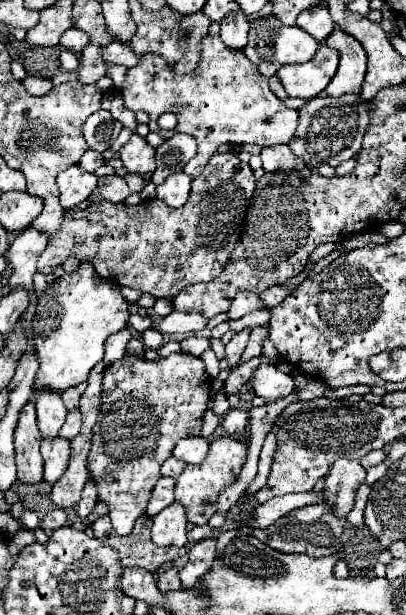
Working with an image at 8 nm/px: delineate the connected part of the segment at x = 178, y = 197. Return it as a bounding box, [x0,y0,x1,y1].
[157,173,191,207]

